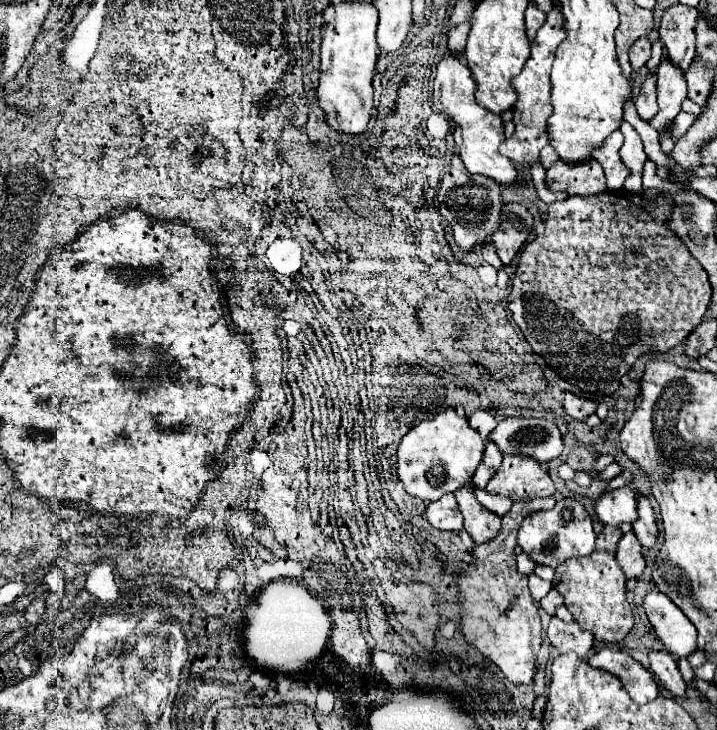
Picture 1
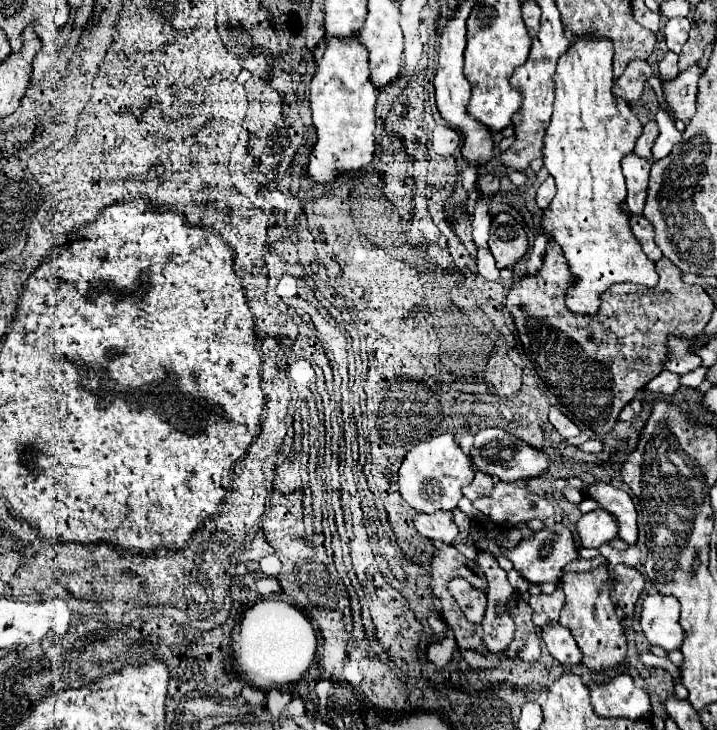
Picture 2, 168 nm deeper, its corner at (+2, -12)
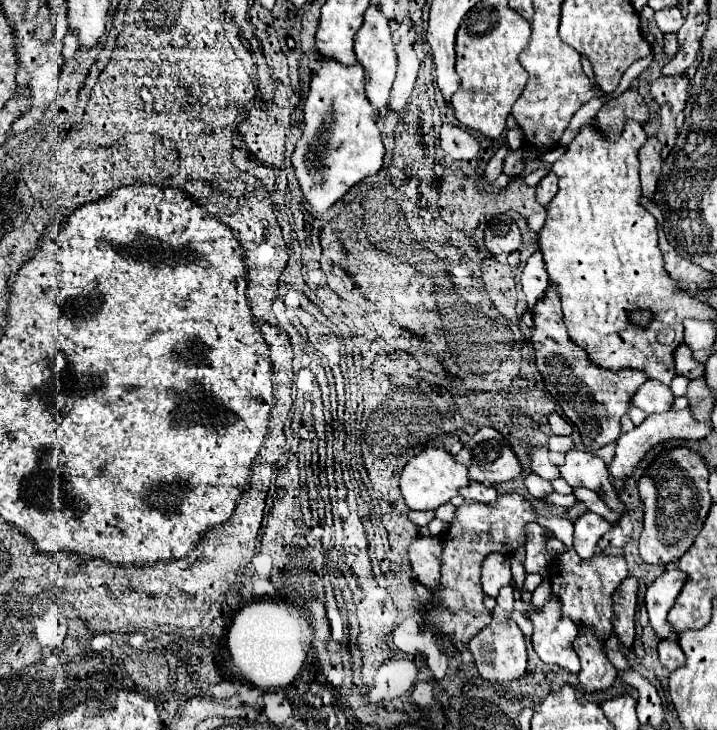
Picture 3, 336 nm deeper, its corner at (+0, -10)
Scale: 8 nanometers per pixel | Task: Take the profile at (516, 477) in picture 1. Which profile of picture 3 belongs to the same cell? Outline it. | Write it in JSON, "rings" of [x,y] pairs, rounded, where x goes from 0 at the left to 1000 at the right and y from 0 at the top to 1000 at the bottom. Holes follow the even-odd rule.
{"rings":[[[722,674],[697,677],[692,688],[669,690],[664,685],[650,685],[639,699],[636,710],[628,715],[619,734],[619,764],[616,764],[616,789],[614,808],[605,814],[605,838],[594,841],[594,852],[616,871],[630,879],[653,882],[683,852],[683,838],[672,825],[672,797],[669,797],[669,773],[686,759],[714,759],[722,748],[731,745],[731,718],[748,712],[748,696]]]}

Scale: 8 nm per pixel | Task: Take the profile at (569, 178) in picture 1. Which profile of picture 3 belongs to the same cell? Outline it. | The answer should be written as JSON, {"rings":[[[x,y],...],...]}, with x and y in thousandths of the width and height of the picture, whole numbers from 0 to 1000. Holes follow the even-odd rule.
{"rings":[[[764,236],[764,241],[759,241],[759,244],[753,247],[753,252],[748,255],[748,274],[750,274],[756,282],[762,282],[762,279],[773,271],[775,263],[778,263],[778,244],[775,244],[775,238]]]}

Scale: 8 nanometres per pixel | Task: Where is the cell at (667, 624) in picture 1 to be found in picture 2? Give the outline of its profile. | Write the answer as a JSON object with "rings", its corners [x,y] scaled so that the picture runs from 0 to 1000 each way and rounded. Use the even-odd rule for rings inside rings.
{"rings":[[[907,814],[895,825],[893,858],[907,882],[923,885],[926,890],[946,890],[954,877],[954,863],[946,855],[948,827],[940,816]]]}

